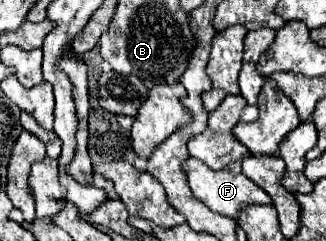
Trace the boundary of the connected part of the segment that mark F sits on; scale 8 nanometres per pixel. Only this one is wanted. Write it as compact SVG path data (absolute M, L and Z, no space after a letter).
M188 158L182 164L182 168L188 174L188 184L190 184L194 196L200 198L210 210L216 210L216 212L220 212L220 214L224 214L228 218L238 220L242 208L246 208L250 204L272 204L272 198L264 190L260 190L260 186L256 186L250 178L244 176L240 162L232 162L224 170L214 172L204 162L200 162L196 158Z

